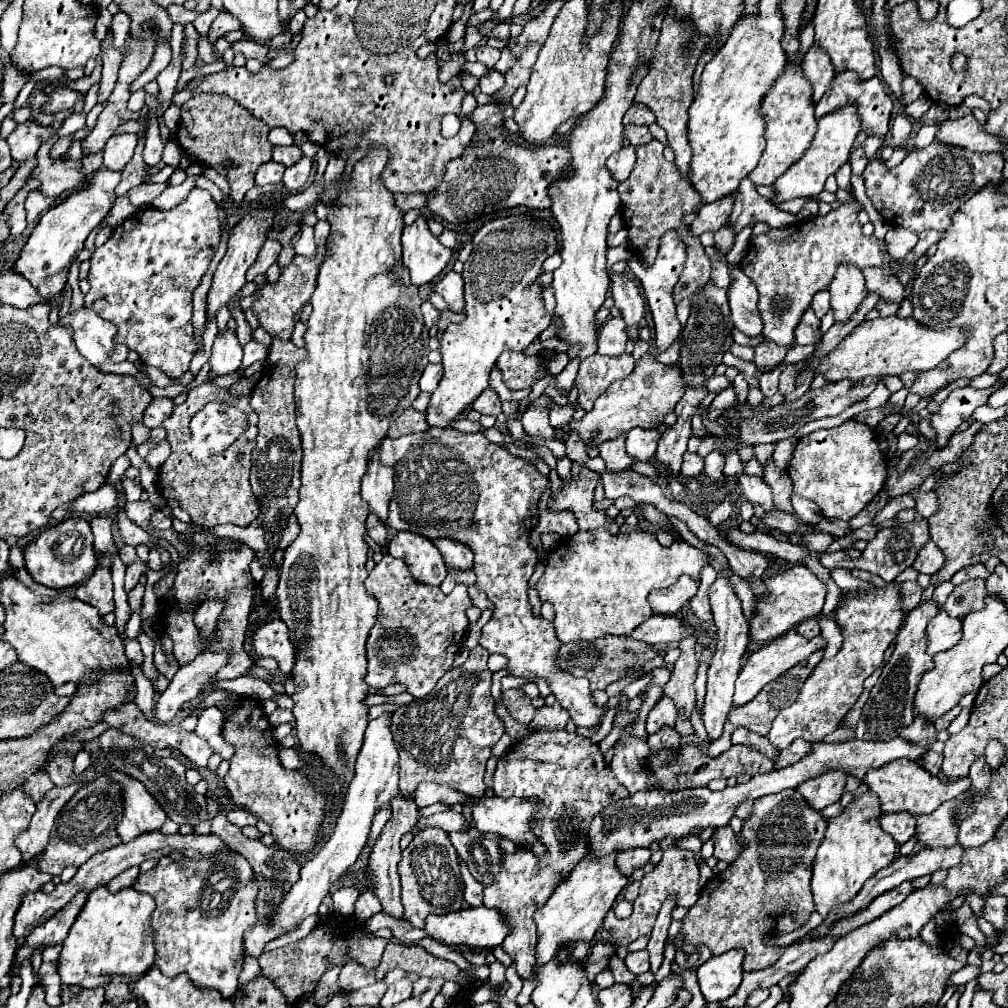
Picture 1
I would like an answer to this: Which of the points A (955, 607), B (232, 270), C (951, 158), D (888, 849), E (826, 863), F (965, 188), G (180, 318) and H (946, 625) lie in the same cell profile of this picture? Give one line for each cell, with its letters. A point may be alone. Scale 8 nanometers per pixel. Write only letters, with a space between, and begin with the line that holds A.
A
B
C F
D E
G
H

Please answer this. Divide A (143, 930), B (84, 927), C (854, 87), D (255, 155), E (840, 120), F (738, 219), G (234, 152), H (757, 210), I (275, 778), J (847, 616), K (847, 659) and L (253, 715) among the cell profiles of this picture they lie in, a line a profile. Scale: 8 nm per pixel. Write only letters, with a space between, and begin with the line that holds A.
A B
C
D G
E
F H
I L
J K

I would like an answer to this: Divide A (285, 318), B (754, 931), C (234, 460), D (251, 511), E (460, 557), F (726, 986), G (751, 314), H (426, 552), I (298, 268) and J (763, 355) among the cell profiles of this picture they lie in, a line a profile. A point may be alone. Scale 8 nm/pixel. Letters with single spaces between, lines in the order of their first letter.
A I
B
C D
E
F
G
H
J

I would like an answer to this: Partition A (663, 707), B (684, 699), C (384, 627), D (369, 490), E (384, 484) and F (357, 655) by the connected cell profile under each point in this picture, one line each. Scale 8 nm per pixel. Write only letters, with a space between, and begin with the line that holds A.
A
B
C
D E
F

